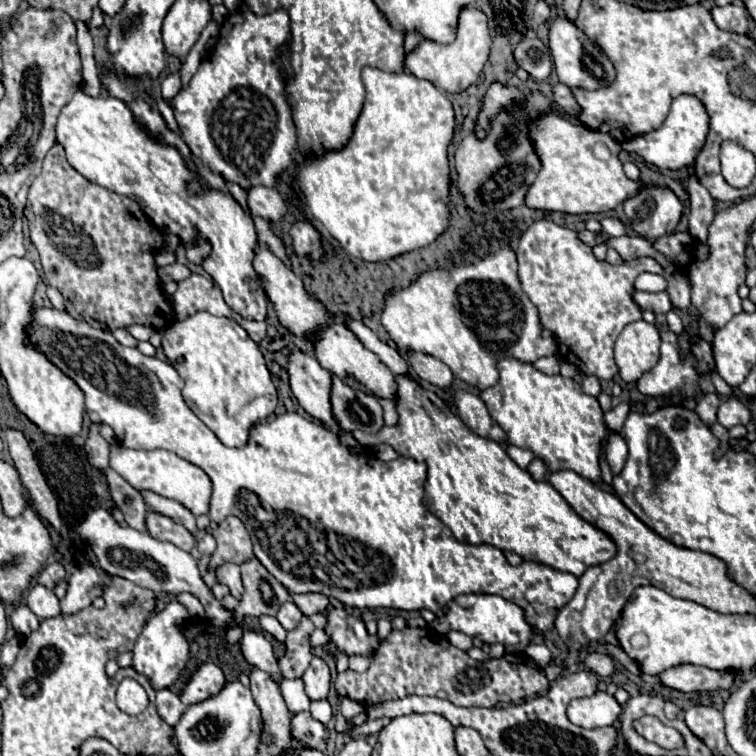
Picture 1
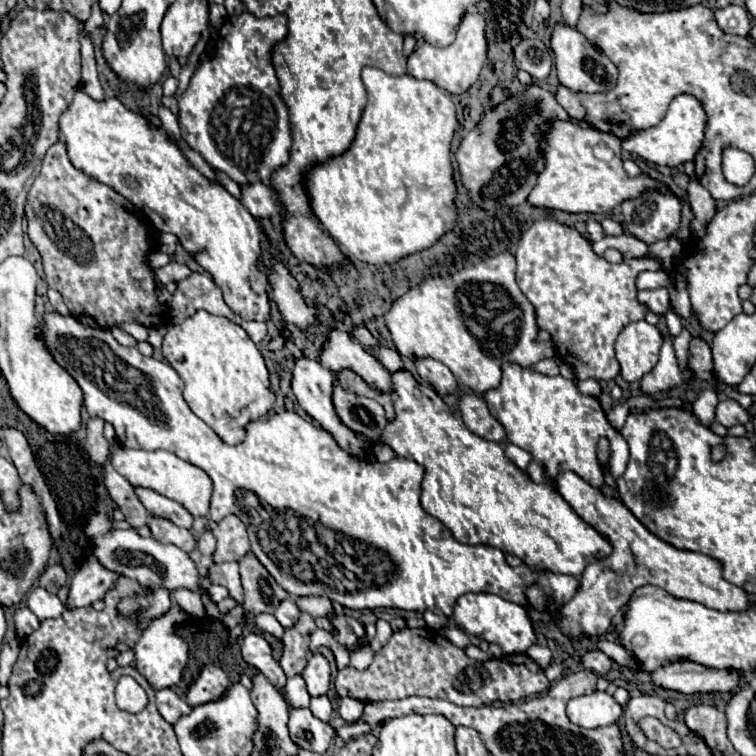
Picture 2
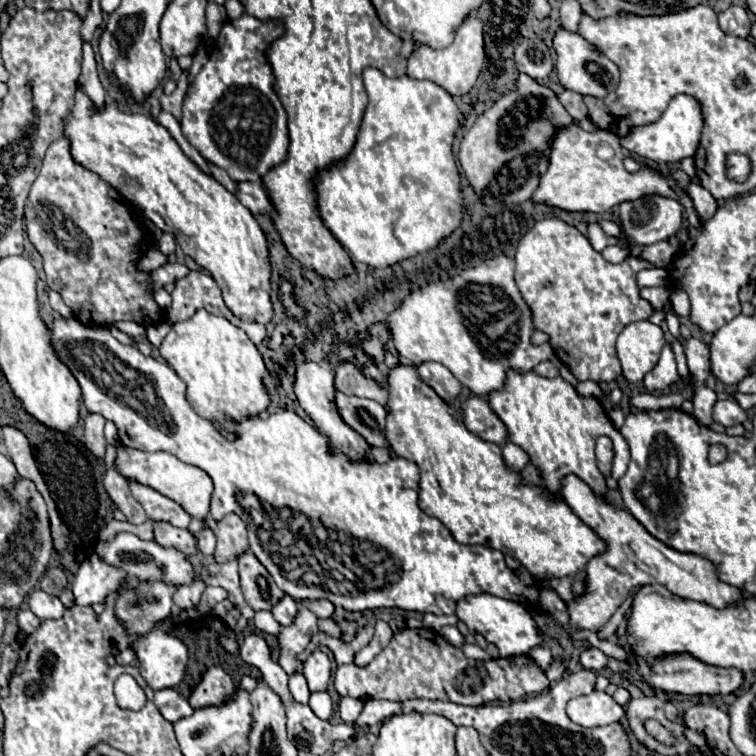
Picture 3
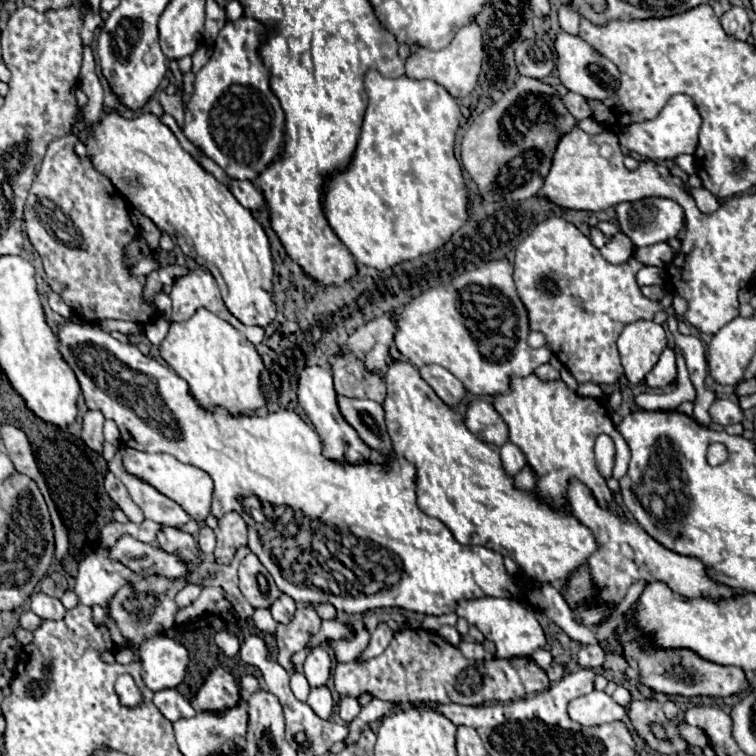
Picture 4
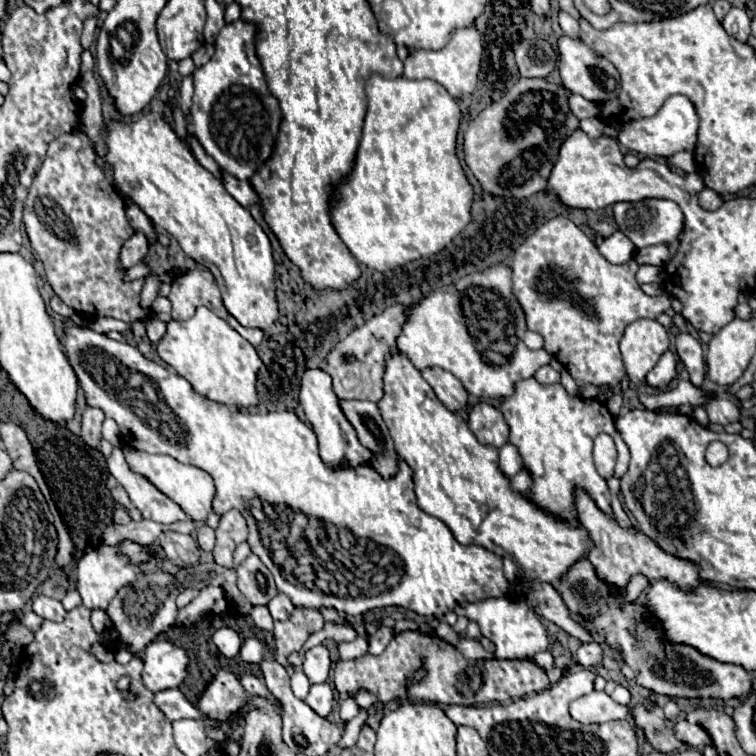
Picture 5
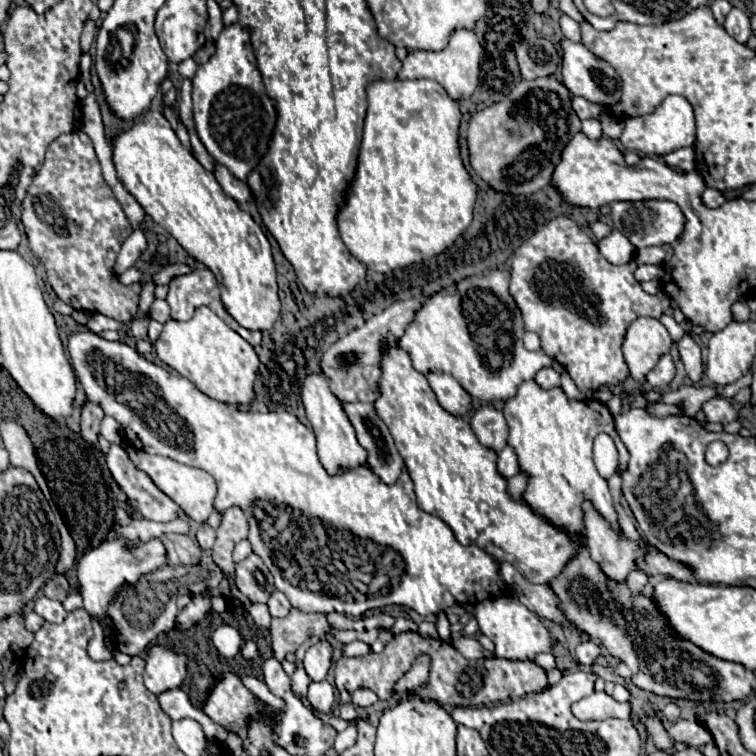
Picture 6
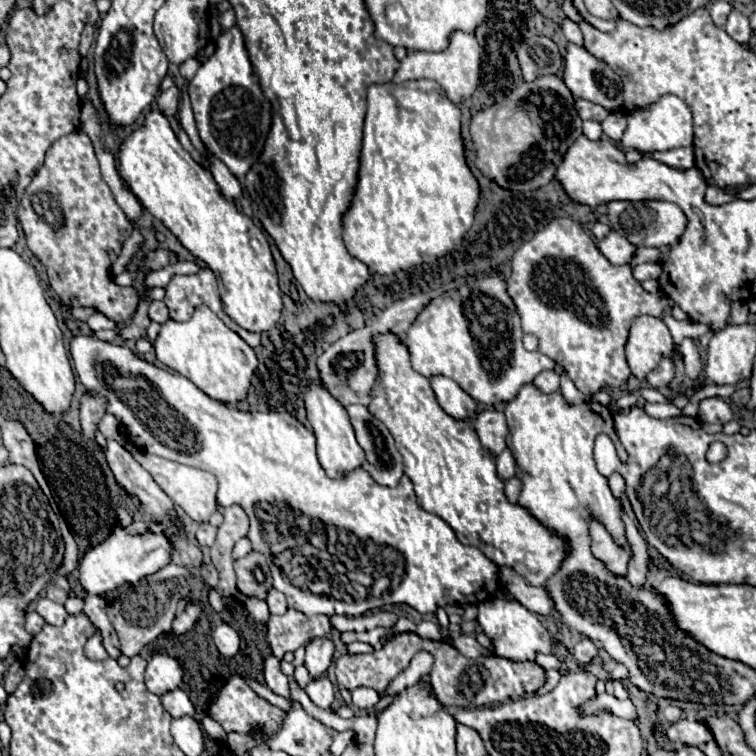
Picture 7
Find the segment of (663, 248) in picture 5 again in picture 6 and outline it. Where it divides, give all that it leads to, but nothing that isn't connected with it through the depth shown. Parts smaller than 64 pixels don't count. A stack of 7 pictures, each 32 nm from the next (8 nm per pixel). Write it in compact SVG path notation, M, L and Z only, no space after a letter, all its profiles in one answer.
M662 246L640 248L640 250L636 250L634 262L636 264L656 264L656 266L662 266L666 262L666 250Z

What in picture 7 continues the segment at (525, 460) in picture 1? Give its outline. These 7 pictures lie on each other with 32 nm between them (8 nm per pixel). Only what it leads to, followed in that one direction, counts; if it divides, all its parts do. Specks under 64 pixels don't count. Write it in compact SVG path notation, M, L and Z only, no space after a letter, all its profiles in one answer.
M508 448L502 454L498 454L496 464L498 464L498 476L502 480L508 480L508 478L512 478L516 474L516 460L514 460L514 456L512 456L512 452Z

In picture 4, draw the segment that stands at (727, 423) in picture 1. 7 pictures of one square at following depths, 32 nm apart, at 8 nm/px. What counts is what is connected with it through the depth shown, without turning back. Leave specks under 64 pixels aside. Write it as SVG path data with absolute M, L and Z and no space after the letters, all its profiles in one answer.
M716 400L710 408L710 416L712 416L712 422L718 422L722 426L744 420L744 412L734 400Z

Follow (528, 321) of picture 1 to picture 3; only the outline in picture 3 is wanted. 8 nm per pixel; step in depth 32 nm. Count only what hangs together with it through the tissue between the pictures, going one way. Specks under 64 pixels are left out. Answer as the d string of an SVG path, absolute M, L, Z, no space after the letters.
M496 256L478 268L464 270L462 294L452 278L410 292L390 316L386 316L386 322L400 356L414 366L426 360L444 364L460 384L470 388L476 396L486 396L502 388L508 368L528 372L554 356L548 342L534 346L530 340L536 332L532 328L532 310L516 288L514 258L510 256Z

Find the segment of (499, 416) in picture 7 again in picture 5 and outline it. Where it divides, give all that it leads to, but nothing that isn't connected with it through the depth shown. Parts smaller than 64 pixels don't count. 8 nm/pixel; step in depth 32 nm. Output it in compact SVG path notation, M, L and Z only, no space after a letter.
M478 402L468 412L468 428L482 444L502 448L508 442L508 424L500 410L488 402Z

